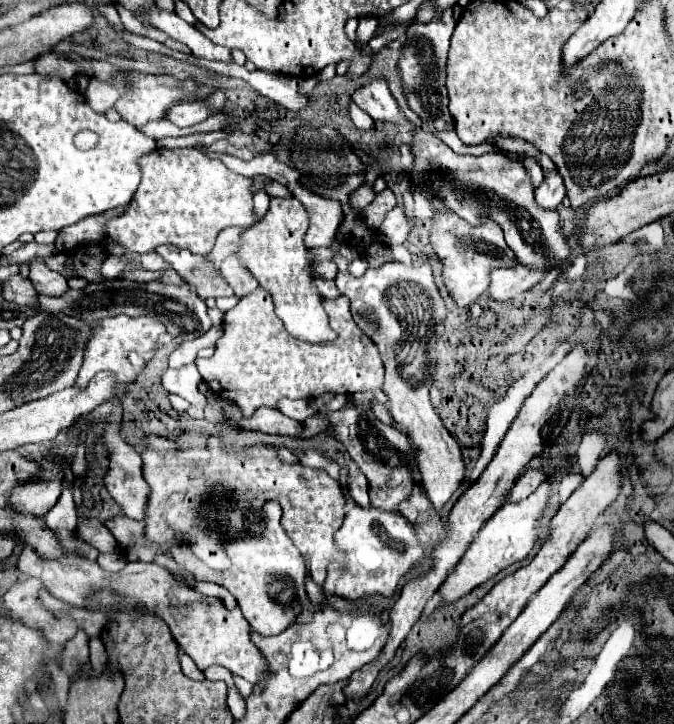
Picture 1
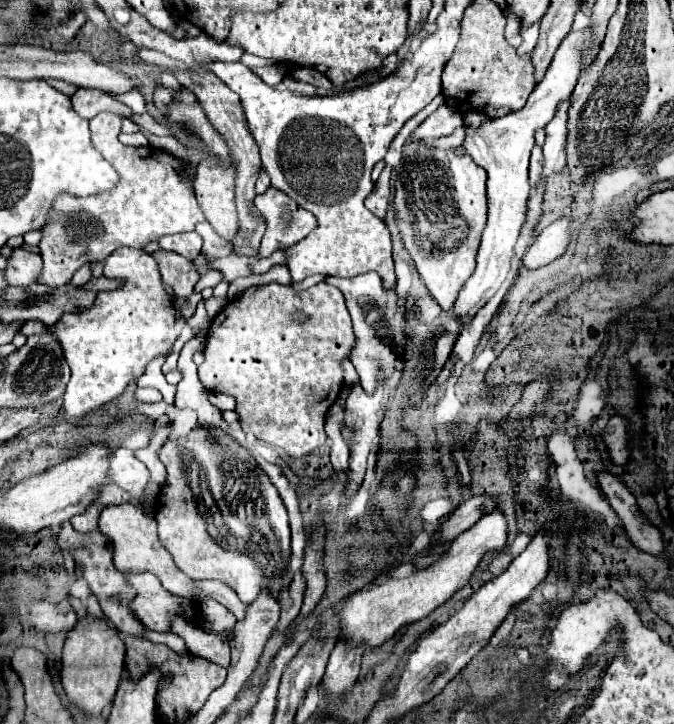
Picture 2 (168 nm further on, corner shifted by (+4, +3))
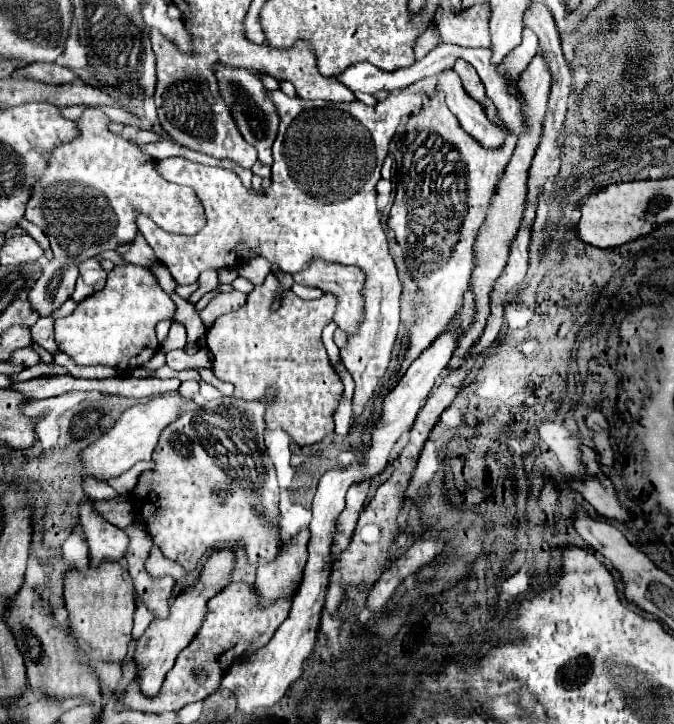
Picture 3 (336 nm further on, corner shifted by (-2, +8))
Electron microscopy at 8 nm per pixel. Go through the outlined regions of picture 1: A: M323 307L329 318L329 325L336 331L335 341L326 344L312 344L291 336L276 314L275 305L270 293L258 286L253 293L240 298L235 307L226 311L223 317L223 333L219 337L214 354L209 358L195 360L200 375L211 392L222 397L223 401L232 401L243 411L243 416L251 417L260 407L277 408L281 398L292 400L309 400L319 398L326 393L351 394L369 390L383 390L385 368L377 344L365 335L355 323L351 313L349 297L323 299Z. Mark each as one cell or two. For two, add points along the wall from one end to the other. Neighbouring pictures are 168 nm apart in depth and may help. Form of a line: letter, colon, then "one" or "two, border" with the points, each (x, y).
A: one

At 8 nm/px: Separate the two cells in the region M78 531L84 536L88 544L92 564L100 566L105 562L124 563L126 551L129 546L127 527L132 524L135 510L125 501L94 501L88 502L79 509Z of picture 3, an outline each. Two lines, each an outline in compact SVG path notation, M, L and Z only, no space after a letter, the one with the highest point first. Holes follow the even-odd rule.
M94 501L92 506L100 517L120 530L126 530L135 516L135 510L125 501Z
M88 502L79 509L78 531L84 536L88 544L92 564L100 566L105 562L124 563L129 538L126 530L108 523L95 511L92 503Z

